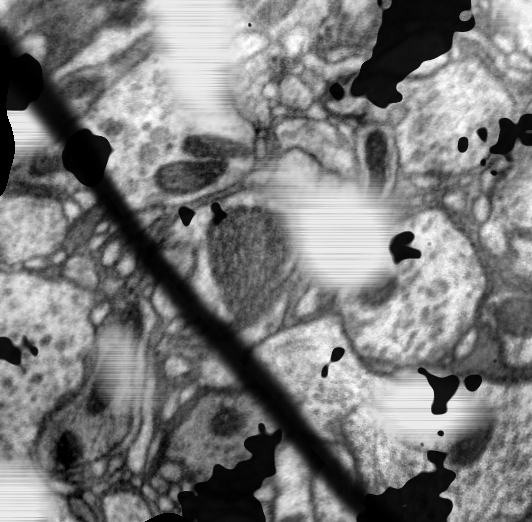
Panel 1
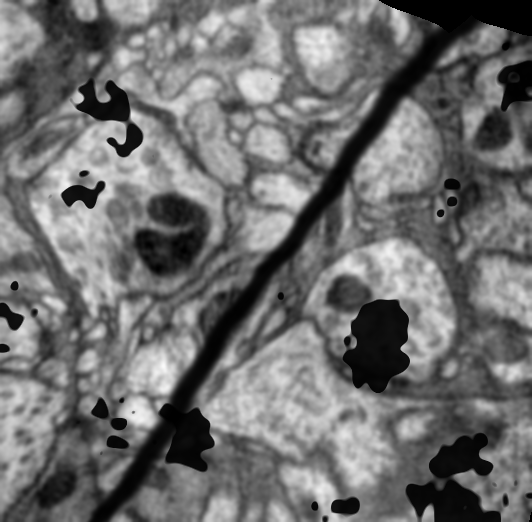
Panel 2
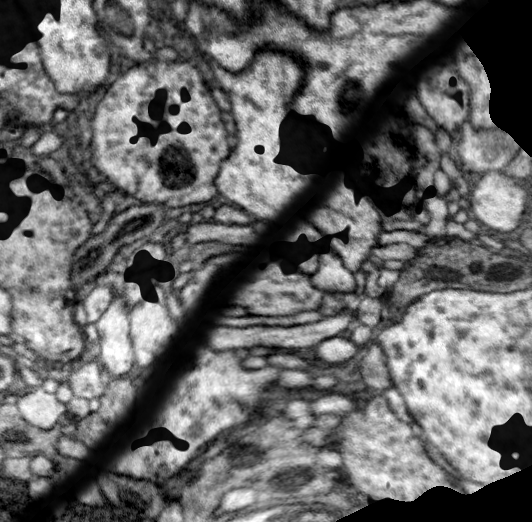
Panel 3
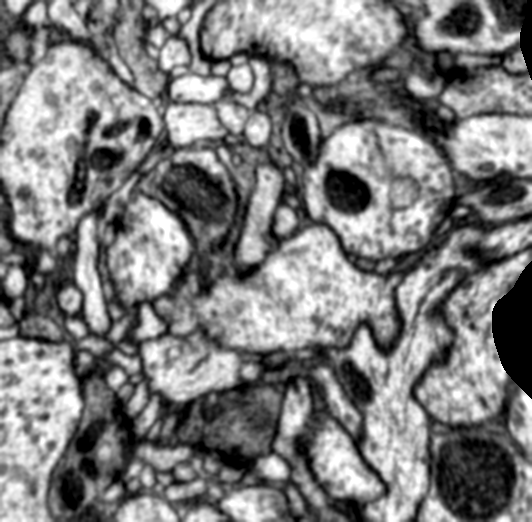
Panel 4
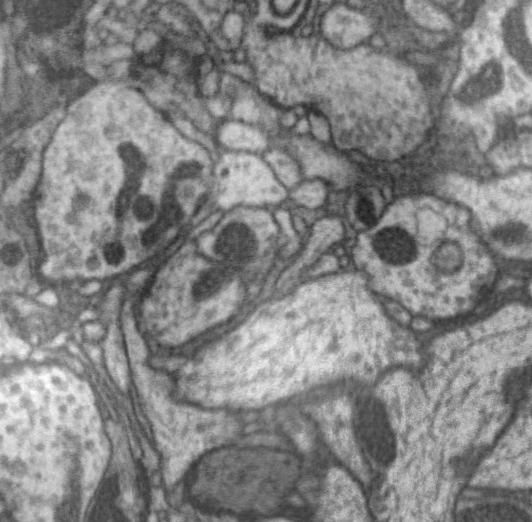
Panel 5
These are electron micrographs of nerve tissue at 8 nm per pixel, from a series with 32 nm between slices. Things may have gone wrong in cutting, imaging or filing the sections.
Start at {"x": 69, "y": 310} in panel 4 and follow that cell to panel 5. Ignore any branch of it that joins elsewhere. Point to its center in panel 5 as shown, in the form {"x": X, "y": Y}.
{"x": 94, "y": 331}

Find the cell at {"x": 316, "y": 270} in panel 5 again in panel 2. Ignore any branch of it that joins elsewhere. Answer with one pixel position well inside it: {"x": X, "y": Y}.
{"x": 272, "y": 325}

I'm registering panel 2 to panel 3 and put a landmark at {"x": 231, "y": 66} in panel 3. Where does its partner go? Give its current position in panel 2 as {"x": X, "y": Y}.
{"x": 399, "y": 419}

